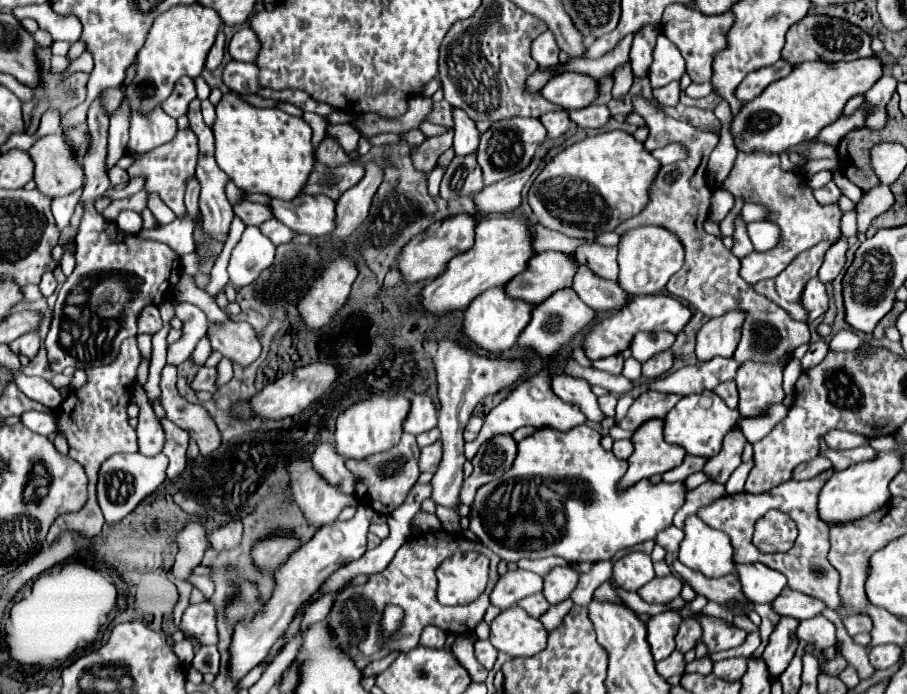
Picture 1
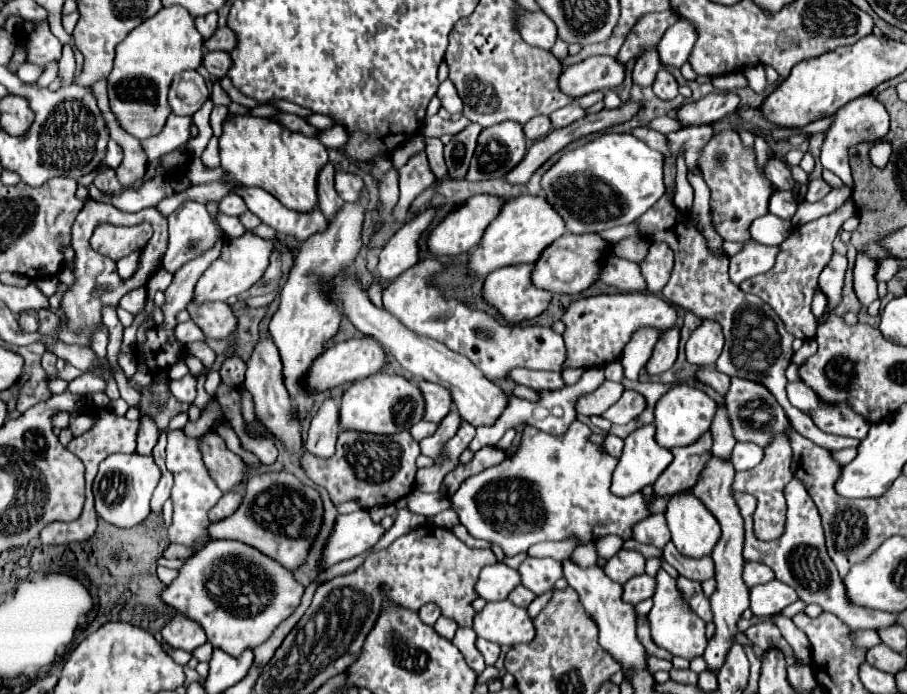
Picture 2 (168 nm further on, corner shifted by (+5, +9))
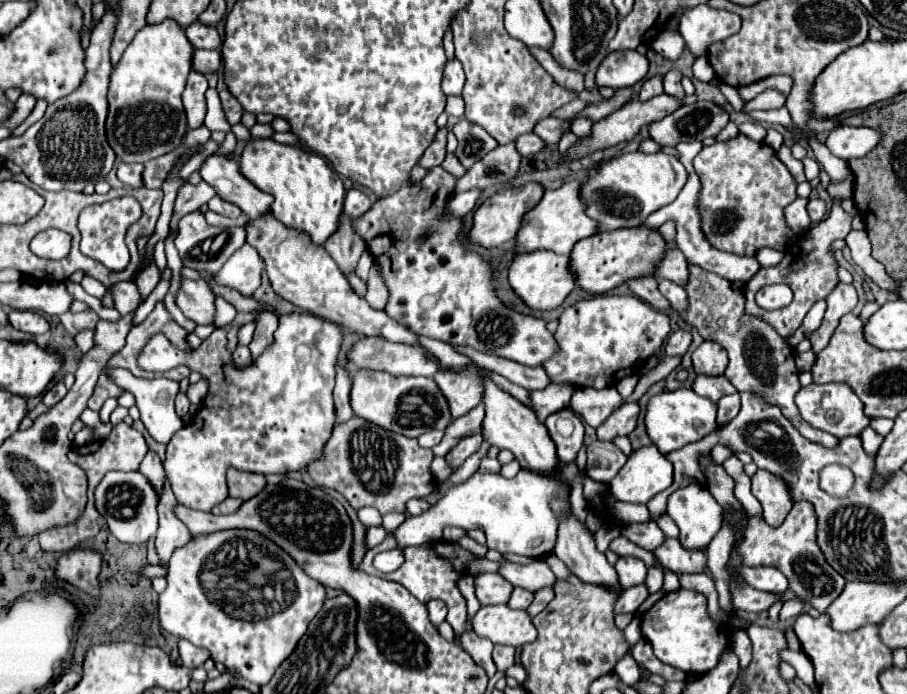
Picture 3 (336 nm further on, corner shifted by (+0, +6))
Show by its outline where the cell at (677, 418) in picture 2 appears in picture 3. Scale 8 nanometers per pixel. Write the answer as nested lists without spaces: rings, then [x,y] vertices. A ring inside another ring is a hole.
[[[677,388],[673,392],[661,392],[649,400],[645,426],[651,442],[657,444],[659,452],[669,454],[691,442],[699,442],[709,432],[713,432],[717,428],[715,414],[717,414],[717,404],[713,404],[709,398],[695,394],[691,388]]]

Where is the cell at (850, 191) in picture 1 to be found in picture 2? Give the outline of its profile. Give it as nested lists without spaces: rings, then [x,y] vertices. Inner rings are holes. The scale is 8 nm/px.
[[[864,95],[862,99],[854,99],[852,103],[848,103],[846,107],[842,107],[836,115],[832,125],[826,129],[826,137],[824,137],[824,145],[822,145],[822,167],[834,171],[848,187],[852,187],[852,177],[850,177],[850,165],[848,165],[848,149],[858,145],[858,143],[872,143],[872,141],[880,141],[882,137],[886,137],[890,129],[890,121],[888,121],[888,113],[882,107],[882,103],[878,103],[872,95]]]

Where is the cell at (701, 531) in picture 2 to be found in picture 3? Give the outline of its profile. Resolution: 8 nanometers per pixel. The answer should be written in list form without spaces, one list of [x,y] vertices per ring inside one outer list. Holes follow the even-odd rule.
[[[685,486],[675,490],[669,496],[667,502],[667,514],[673,518],[673,522],[679,526],[679,542],[685,550],[703,550],[709,546],[709,542],[715,538],[715,534],[721,530],[721,518],[723,518],[723,508],[711,492],[705,486]]]

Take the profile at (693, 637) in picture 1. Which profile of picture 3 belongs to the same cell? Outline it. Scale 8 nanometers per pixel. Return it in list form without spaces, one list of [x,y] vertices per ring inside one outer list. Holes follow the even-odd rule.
[[[683,588],[667,592],[643,616],[641,632],[651,642],[653,652],[661,662],[681,668],[687,674],[705,674],[707,670],[711,670],[717,664],[719,654],[729,644],[725,632],[721,634],[719,626],[707,616],[707,598],[699,592]]]

